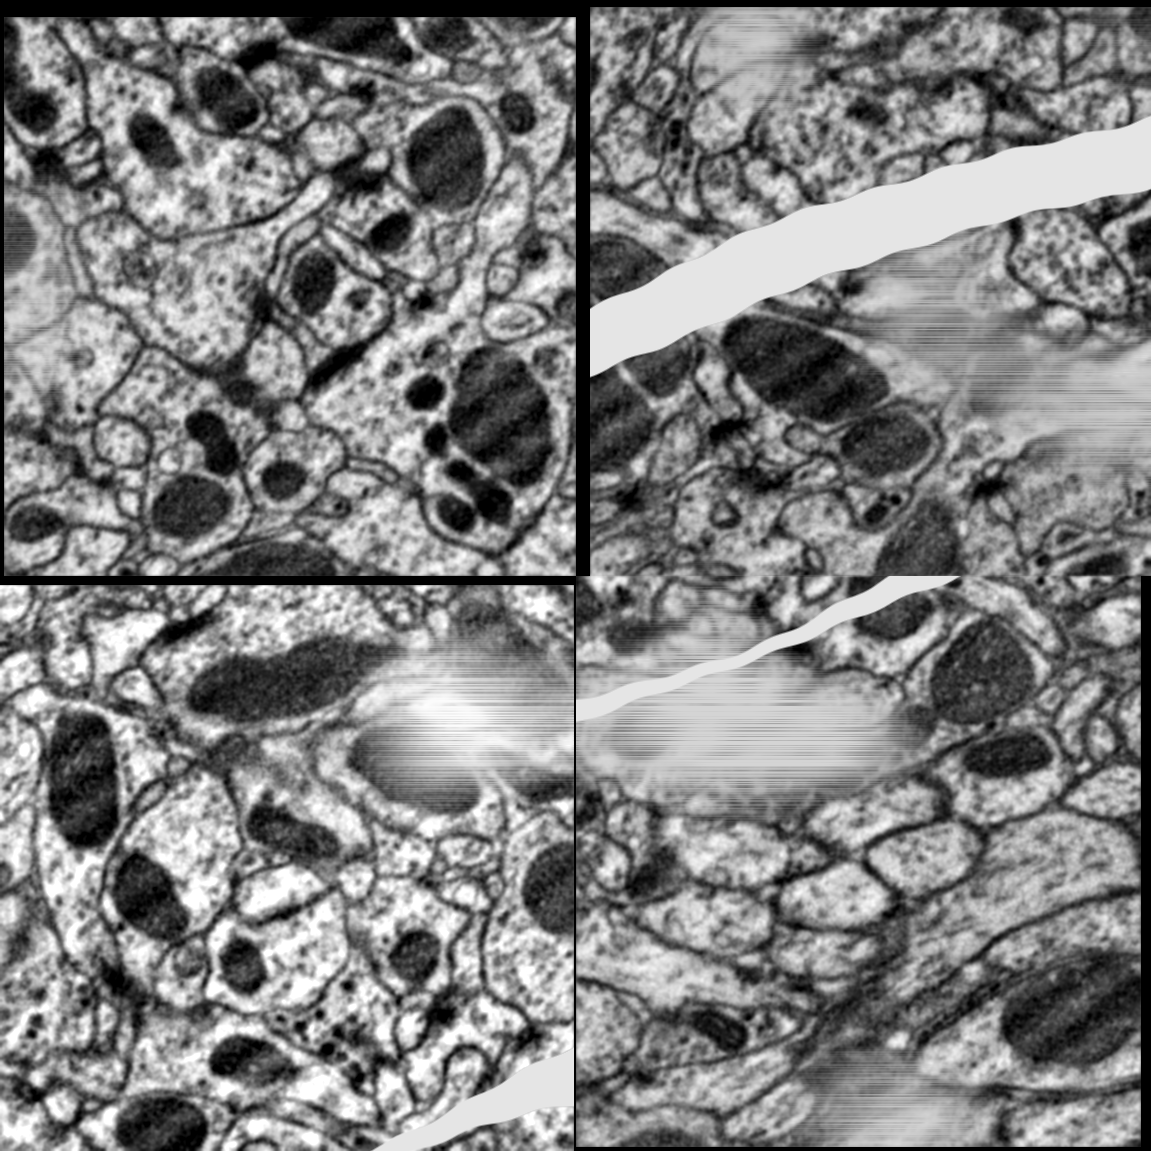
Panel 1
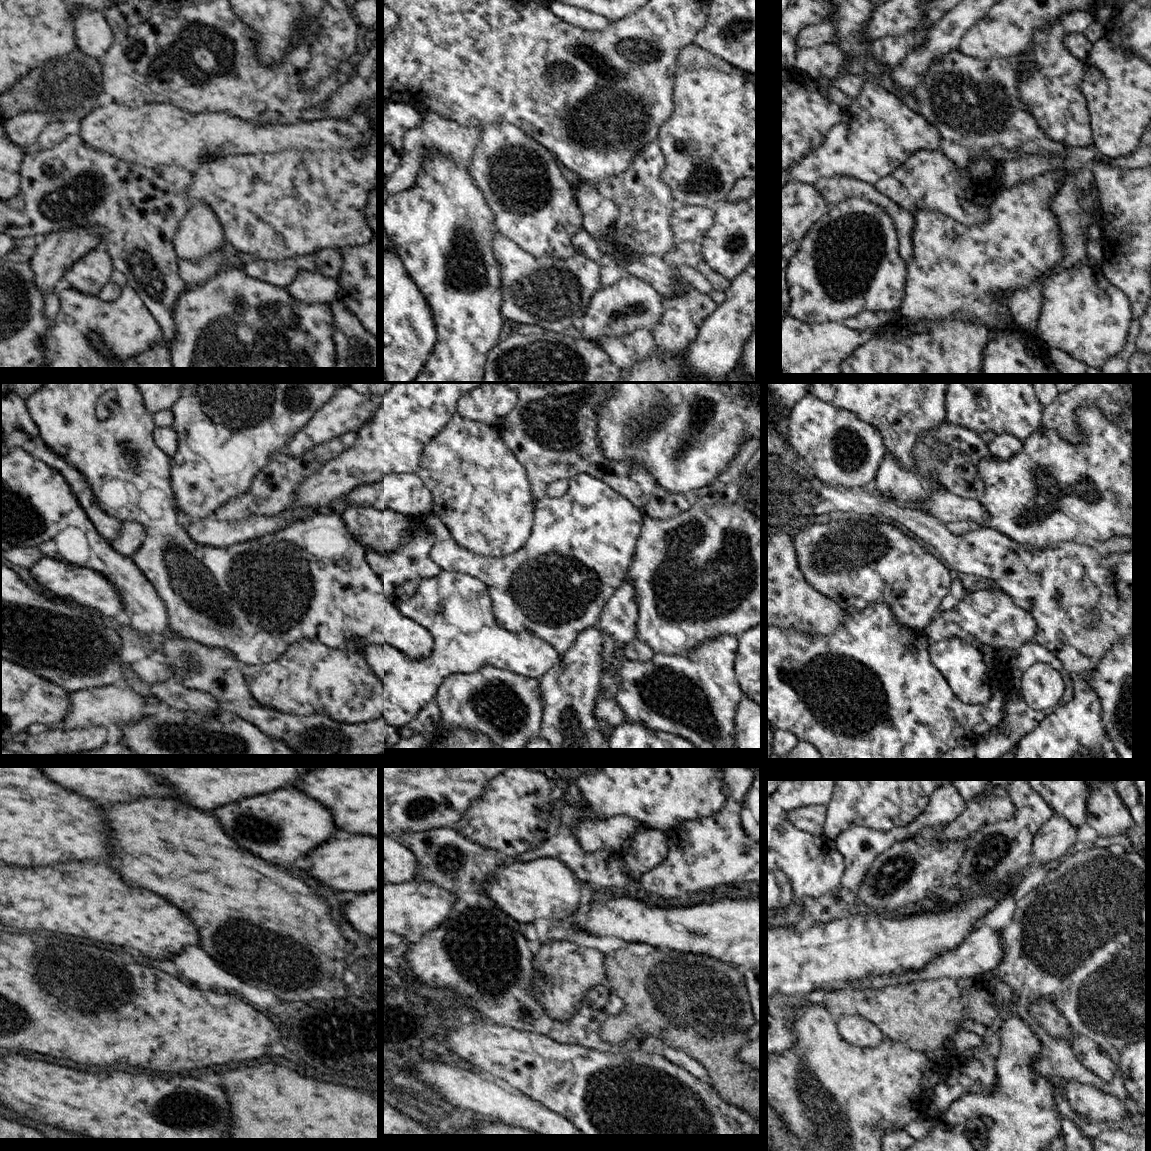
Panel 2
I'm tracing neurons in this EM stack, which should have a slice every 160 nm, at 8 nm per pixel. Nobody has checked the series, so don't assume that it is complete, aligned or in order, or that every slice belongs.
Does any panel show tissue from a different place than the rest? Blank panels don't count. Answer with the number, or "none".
none

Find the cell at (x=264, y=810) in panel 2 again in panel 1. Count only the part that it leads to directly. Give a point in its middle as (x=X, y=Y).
(x=918, y=862)

